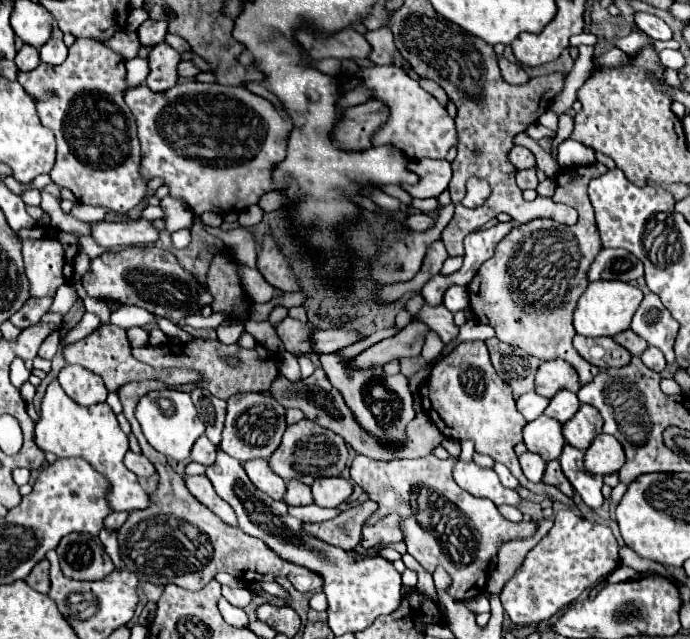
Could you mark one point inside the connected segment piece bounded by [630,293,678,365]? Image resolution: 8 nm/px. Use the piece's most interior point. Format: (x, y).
(653, 322)

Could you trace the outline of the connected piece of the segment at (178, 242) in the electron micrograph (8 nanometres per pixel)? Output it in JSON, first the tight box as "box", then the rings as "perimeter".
{"box":[172,229,192,249],"perimeter":[[[180,229],[180,231],[174,231],[174,233],[172,233],[172,245],[174,245],[176,249],[184,249],[184,247],[188,247],[190,239],[192,239],[190,229]]]}

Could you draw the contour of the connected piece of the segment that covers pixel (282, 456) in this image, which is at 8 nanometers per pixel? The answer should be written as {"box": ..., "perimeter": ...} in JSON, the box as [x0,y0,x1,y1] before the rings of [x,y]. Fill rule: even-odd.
{"box":[268,419,348,485],"perimeter":[[[302,419],[294,425],[286,427],[280,449],[276,449],[276,453],[272,453],[272,457],[268,459],[268,465],[284,481],[298,479],[306,485],[312,485],[312,481],[322,479],[322,477],[340,477],[340,473],[346,467],[346,459],[348,459],[348,447],[346,447],[344,439],[340,439],[330,429],[316,425],[314,421]]]}

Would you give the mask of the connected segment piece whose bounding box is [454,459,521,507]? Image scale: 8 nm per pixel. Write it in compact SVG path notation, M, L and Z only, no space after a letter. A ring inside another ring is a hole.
M458 459L454 467L454 477L464 489L472 491L472 495L488 497L496 506L505 504L518 507L520 504L518 491L506 489L492 469L482 469L476 463L462 463Z

